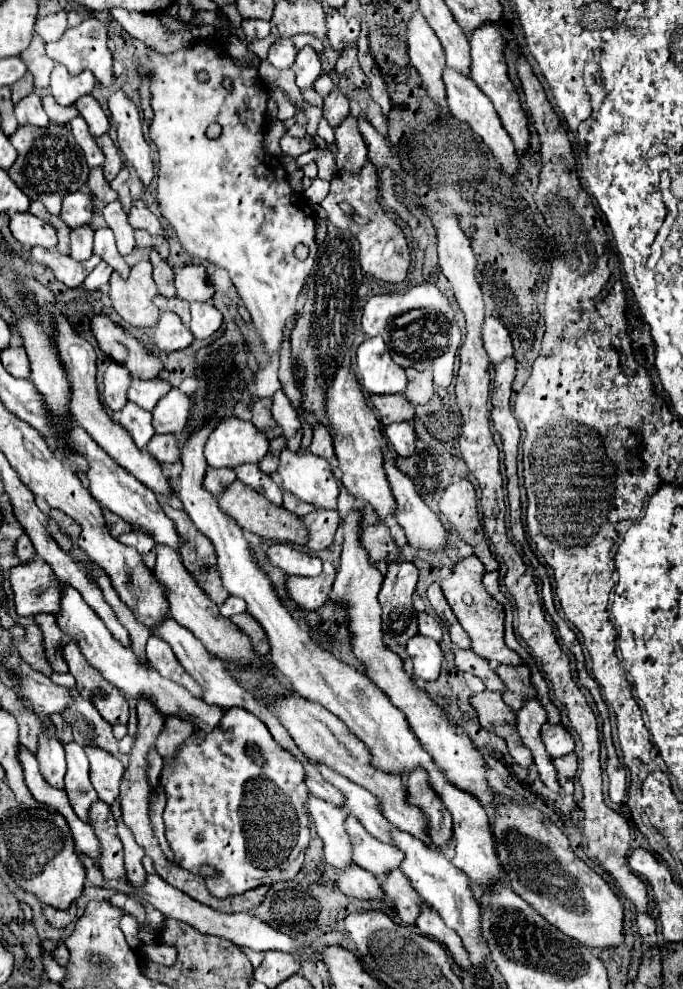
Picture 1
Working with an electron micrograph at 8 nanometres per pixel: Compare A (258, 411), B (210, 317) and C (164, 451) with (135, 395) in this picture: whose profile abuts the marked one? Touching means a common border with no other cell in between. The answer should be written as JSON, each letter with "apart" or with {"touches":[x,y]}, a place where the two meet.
{"A":"apart","B":"apart","C":"apart"}

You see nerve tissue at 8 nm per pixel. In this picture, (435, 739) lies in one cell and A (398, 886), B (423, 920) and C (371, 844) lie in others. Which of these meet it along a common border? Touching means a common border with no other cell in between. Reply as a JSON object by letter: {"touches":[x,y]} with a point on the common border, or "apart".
{"A":"apart","B":"apart","C":"apart"}

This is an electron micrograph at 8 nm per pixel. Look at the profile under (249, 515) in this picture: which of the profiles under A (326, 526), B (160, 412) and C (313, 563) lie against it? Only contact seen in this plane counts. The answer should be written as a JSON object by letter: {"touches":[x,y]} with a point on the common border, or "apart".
{"A":{"touches":[308,531]},"B":"apart","C":{"touches":[289,543]}}

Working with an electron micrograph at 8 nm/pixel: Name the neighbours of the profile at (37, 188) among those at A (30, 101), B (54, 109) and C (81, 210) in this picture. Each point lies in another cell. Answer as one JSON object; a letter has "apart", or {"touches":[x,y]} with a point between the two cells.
{"A":{"touches":[34,125]},"B":{"touches":[58,123]},"C":{"touches":[64,197]}}

